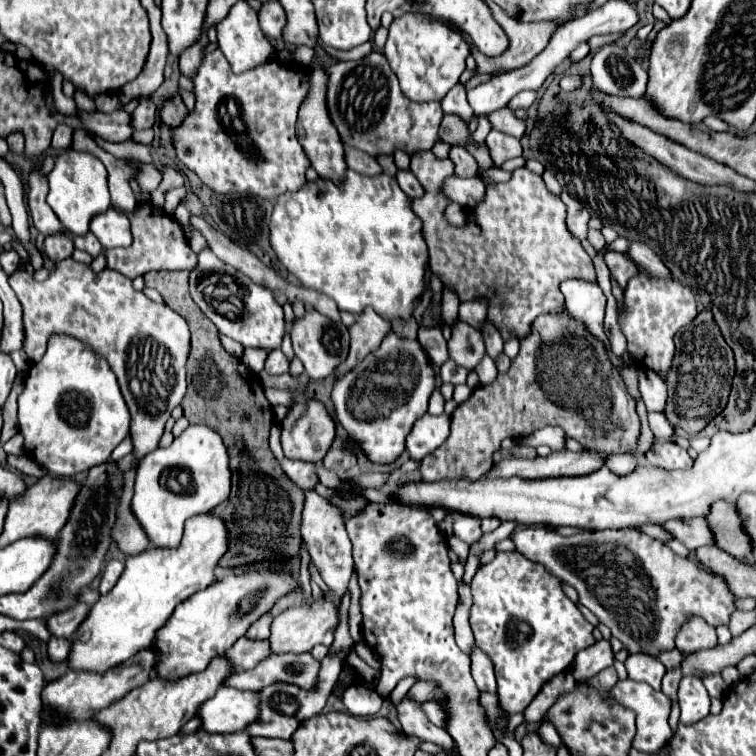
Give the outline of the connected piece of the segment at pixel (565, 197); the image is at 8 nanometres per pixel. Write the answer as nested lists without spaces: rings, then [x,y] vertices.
[[[561,193],[561,201],[567,205],[567,229],[571,229],[573,237],[577,237],[579,241],[583,241],[587,237],[587,221],[589,221],[589,213],[585,211],[585,207],[569,197],[569,193]]]

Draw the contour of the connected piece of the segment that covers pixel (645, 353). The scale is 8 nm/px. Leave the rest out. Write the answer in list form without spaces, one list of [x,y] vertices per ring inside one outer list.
[[[639,273],[629,279],[625,289],[625,313],[619,317],[623,335],[627,337],[627,351],[647,369],[653,369],[661,377],[667,375],[671,359],[675,353],[673,335],[689,325],[697,315],[695,295],[689,287],[681,285],[677,279],[651,279],[645,273]]]

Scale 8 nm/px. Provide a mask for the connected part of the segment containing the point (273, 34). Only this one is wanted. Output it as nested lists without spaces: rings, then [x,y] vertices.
[[[279,1],[265,3],[263,9],[259,11],[259,23],[263,33],[269,39],[281,39],[283,37],[283,25],[287,23],[287,15],[281,9]]]

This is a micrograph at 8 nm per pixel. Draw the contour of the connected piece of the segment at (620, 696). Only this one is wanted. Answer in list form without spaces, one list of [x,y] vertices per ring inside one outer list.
[[[623,679],[611,687],[609,695],[615,697],[619,705],[637,713],[637,735],[633,739],[633,749],[641,753],[659,753],[669,743],[669,739],[673,737],[673,729],[669,725],[671,701],[661,691],[651,689],[647,683],[635,683],[631,679]]]

